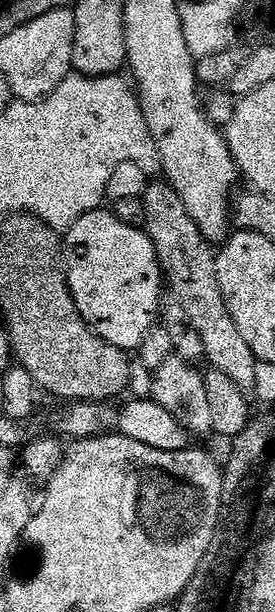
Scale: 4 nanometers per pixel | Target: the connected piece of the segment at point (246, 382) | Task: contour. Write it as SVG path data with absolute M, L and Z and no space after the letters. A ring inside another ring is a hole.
M151 180L146 192L141 196L146 212L144 232L152 239L156 247L158 262L164 274L165 284L174 292L173 300L182 306L188 323L196 327L200 340L204 342L204 358L210 369L228 375L236 387L253 391L256 387L256 369L259 361L255 359L252 347L244 343L244 338L236 328L232 315L220 295L220 283L216 279L216 249L208 238L196 227L184 199L171 187L169 181Z

